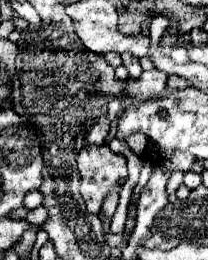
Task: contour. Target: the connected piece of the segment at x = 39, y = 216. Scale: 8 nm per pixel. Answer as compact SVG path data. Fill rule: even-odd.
M45 207L33 209L33 211L29 211L29 215L27 215L27 221L33 223L33 225L45 225L47 219L49 219L49 213L47 213Z

